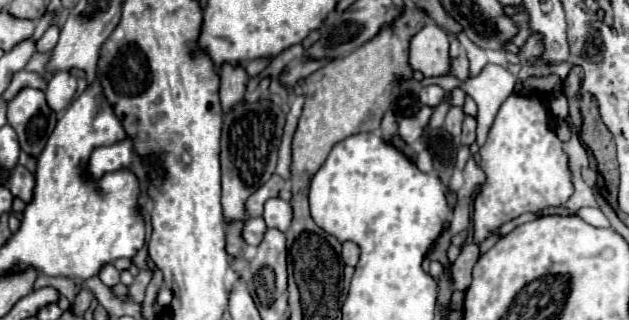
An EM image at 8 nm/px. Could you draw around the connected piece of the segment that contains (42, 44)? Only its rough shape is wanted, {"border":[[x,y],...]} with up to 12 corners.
{"border":[[48,27],[36,41],[36,51],[46,53],[58,43],[58,27]]}

